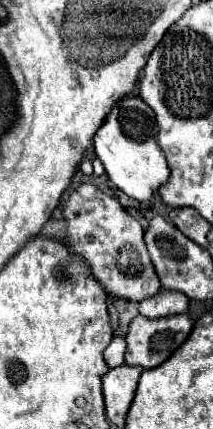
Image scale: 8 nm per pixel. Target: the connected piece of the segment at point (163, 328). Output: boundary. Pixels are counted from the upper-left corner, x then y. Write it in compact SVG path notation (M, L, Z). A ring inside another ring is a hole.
M137 315L131 325L129 325L129 333L127 333L127 353L125 353L125 363L127 365L139 365L143 369L153 369L157 365L161 365L163 361L167 361L173 351L177 347L181 347L185 343L185 339L189 337L193 329L193 321L189 315L169 315L169 317L161 317L161 319L147 319L143 315Z

